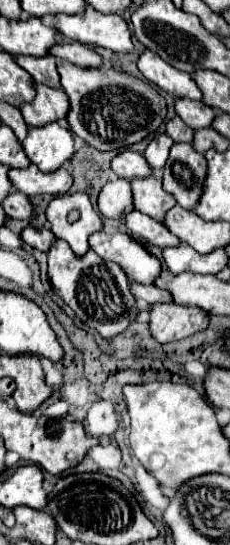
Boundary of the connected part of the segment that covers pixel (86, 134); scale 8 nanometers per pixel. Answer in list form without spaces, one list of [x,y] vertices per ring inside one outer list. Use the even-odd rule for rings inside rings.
[[[61,63],[57,71],[61,75],[61,87],[69,97],[69,129],[99,151],[117,151],[139,143],[147,135],[155,133],[165,121],[165,99],[155,87],[137,77],[105,65],[97,69],[79,69],[71,63]]]

